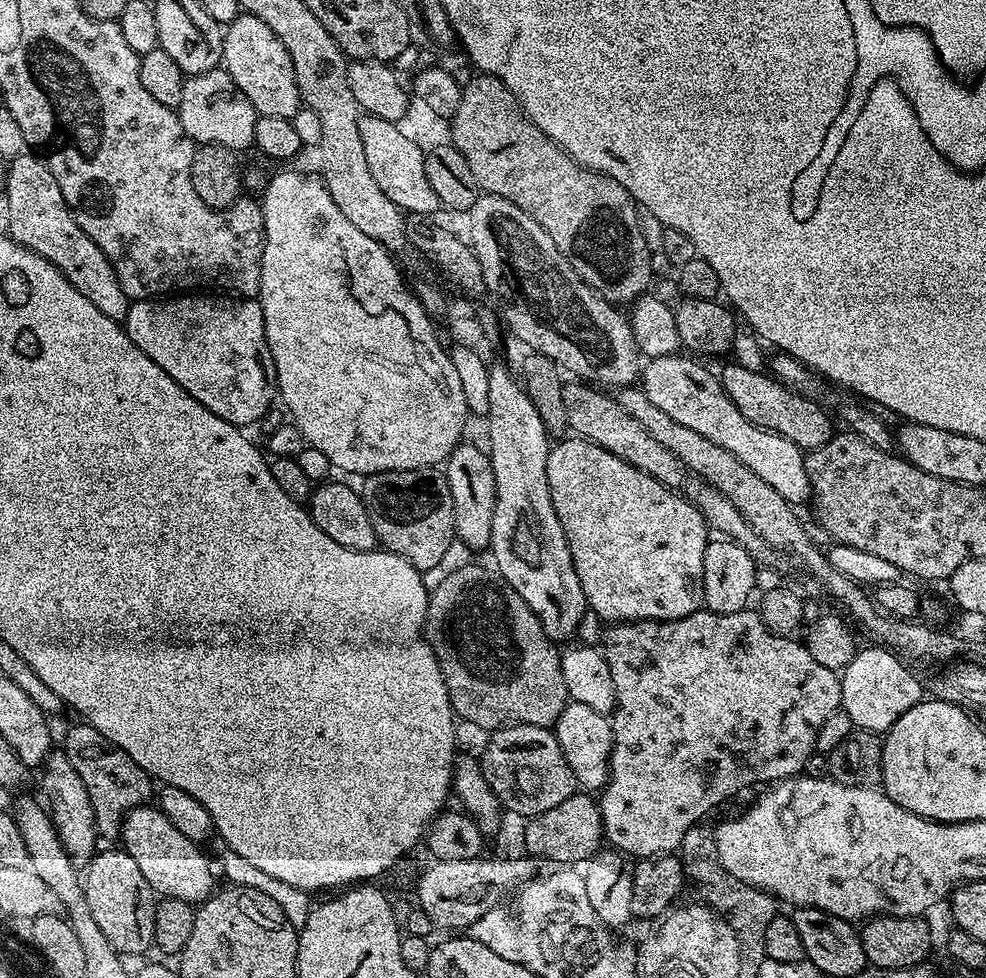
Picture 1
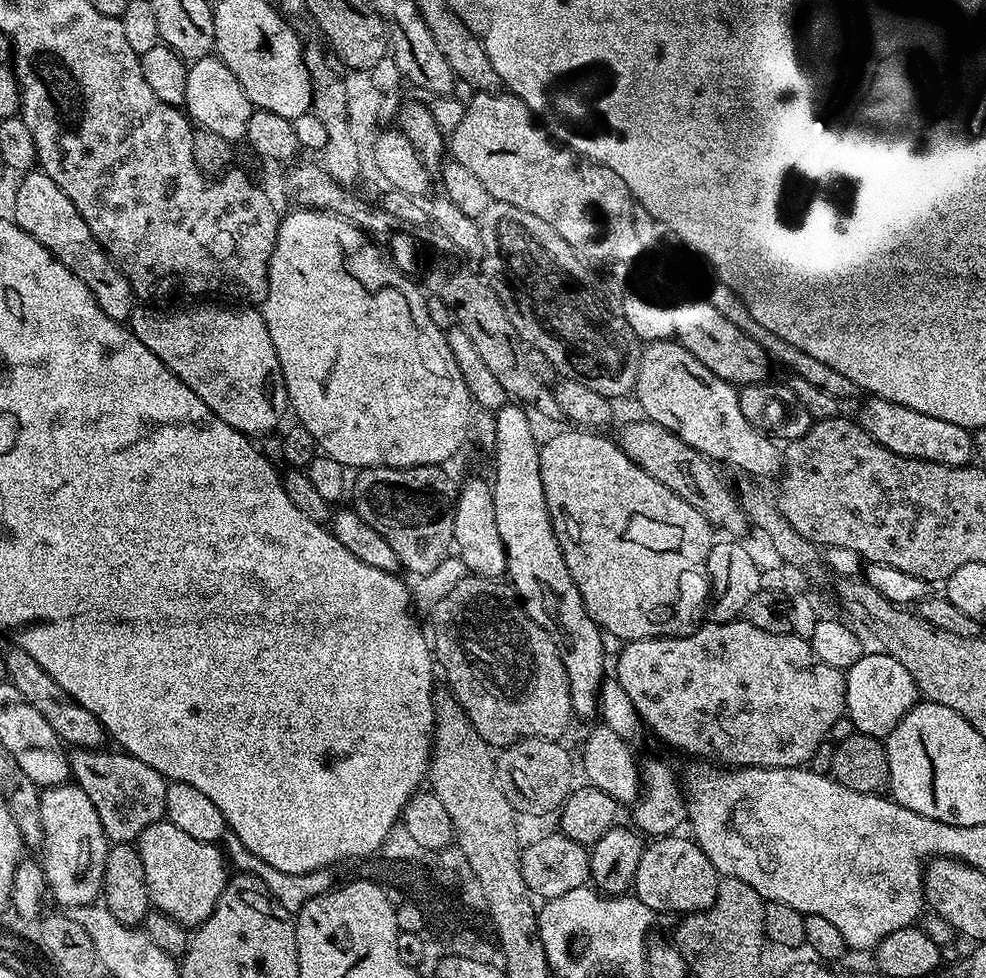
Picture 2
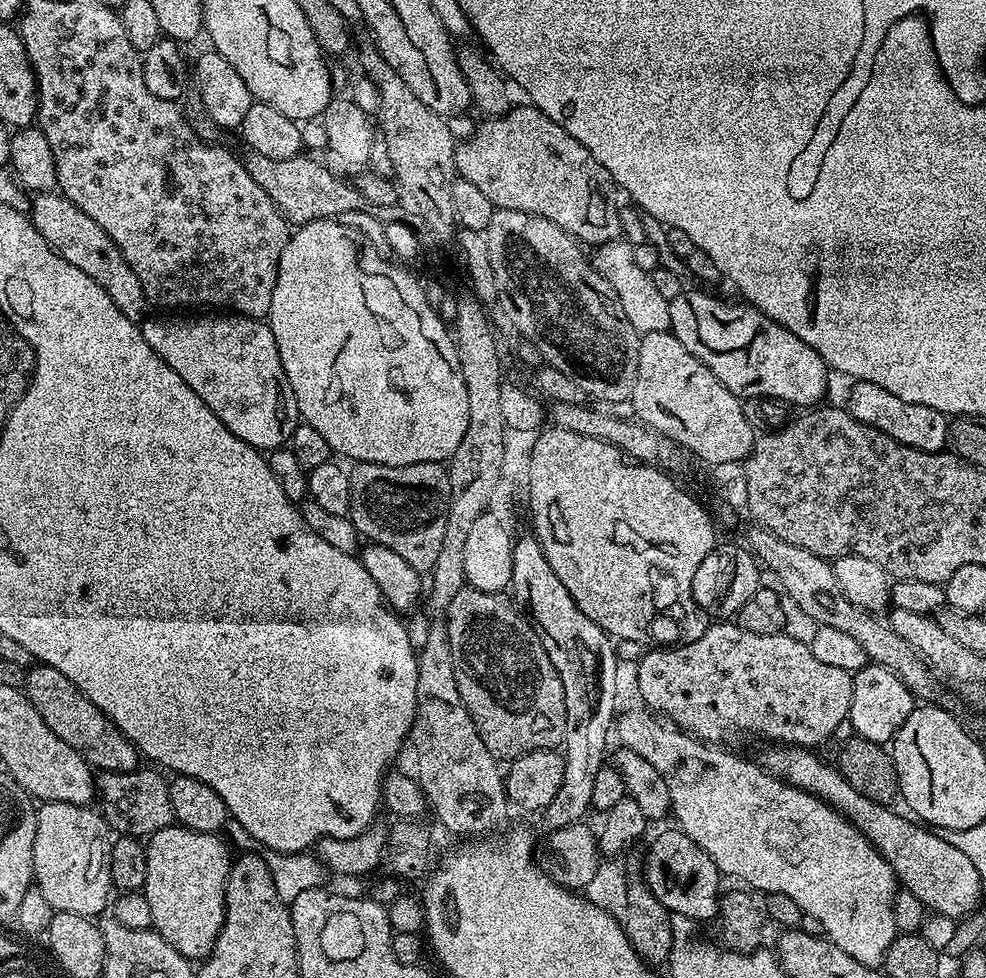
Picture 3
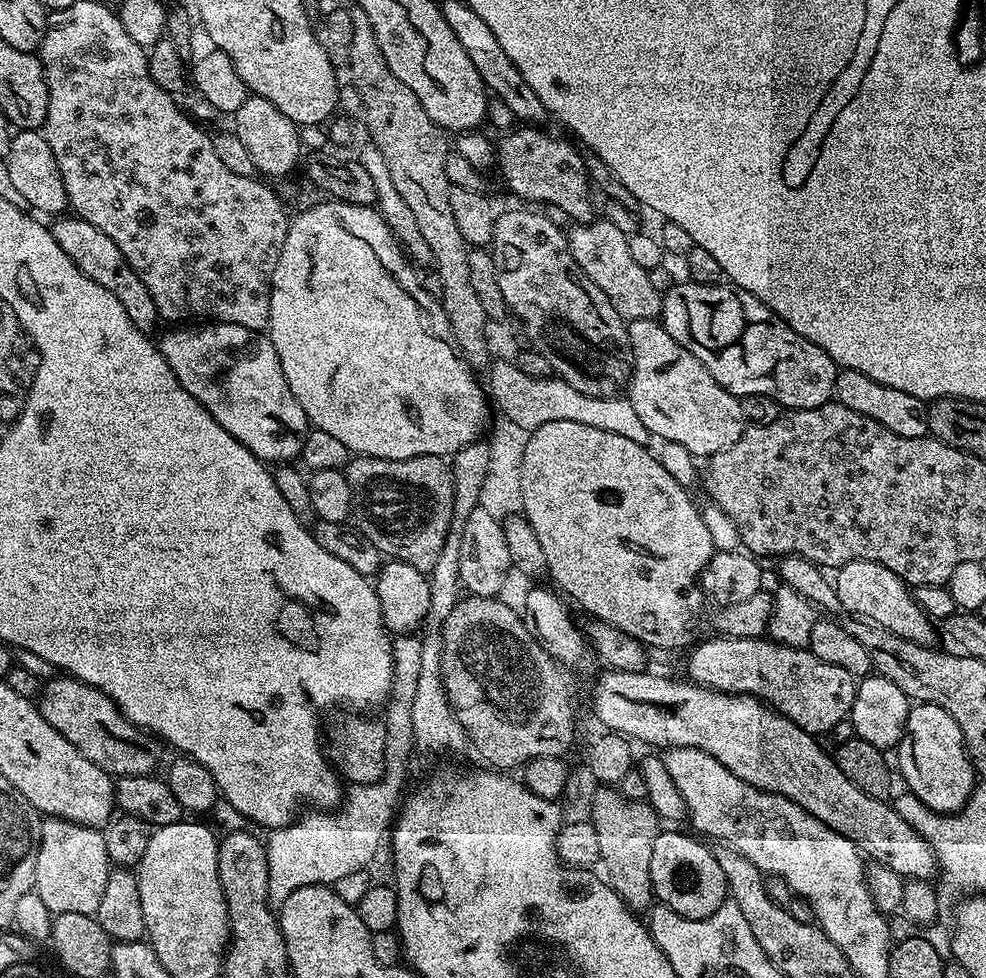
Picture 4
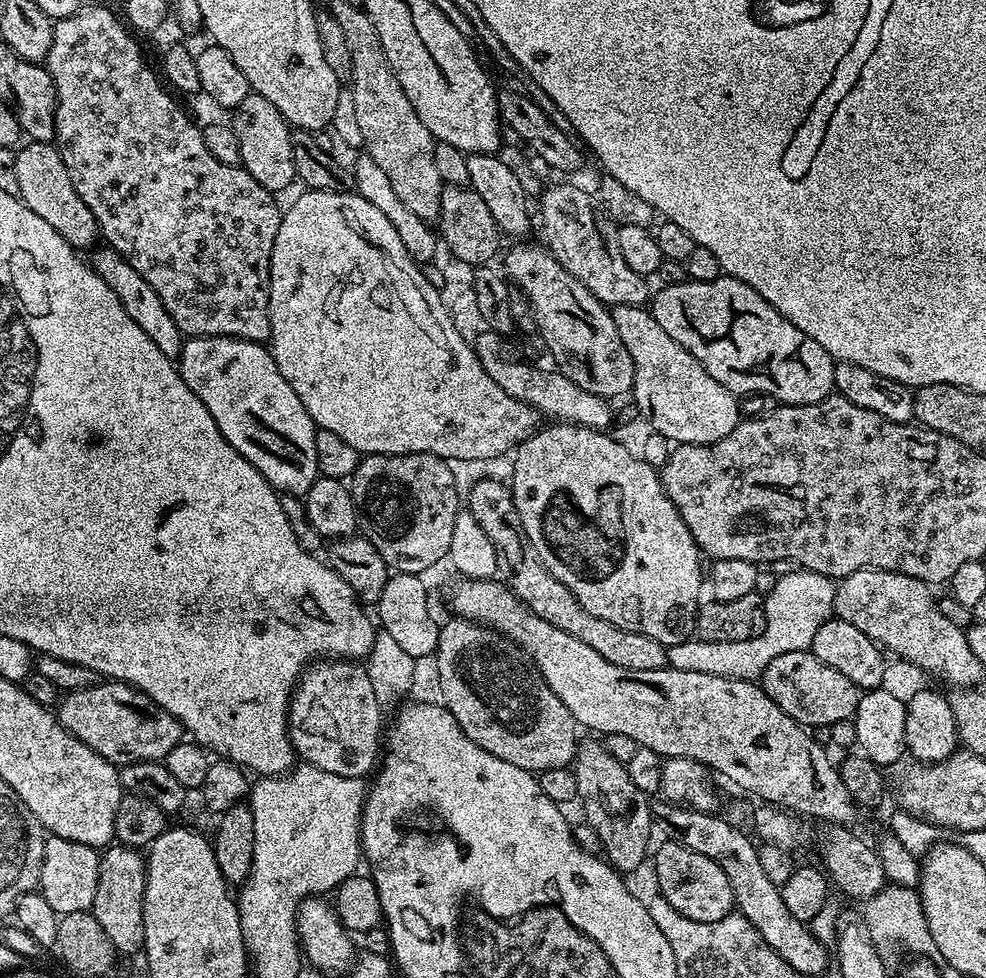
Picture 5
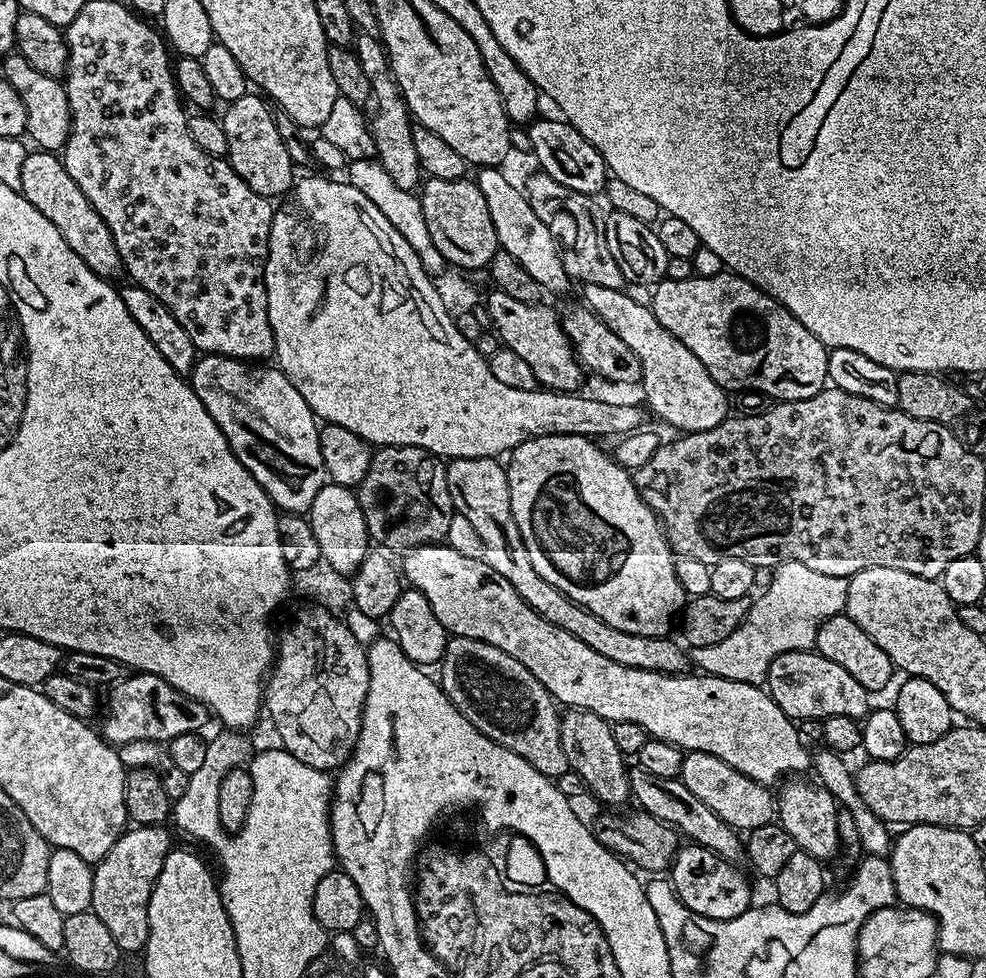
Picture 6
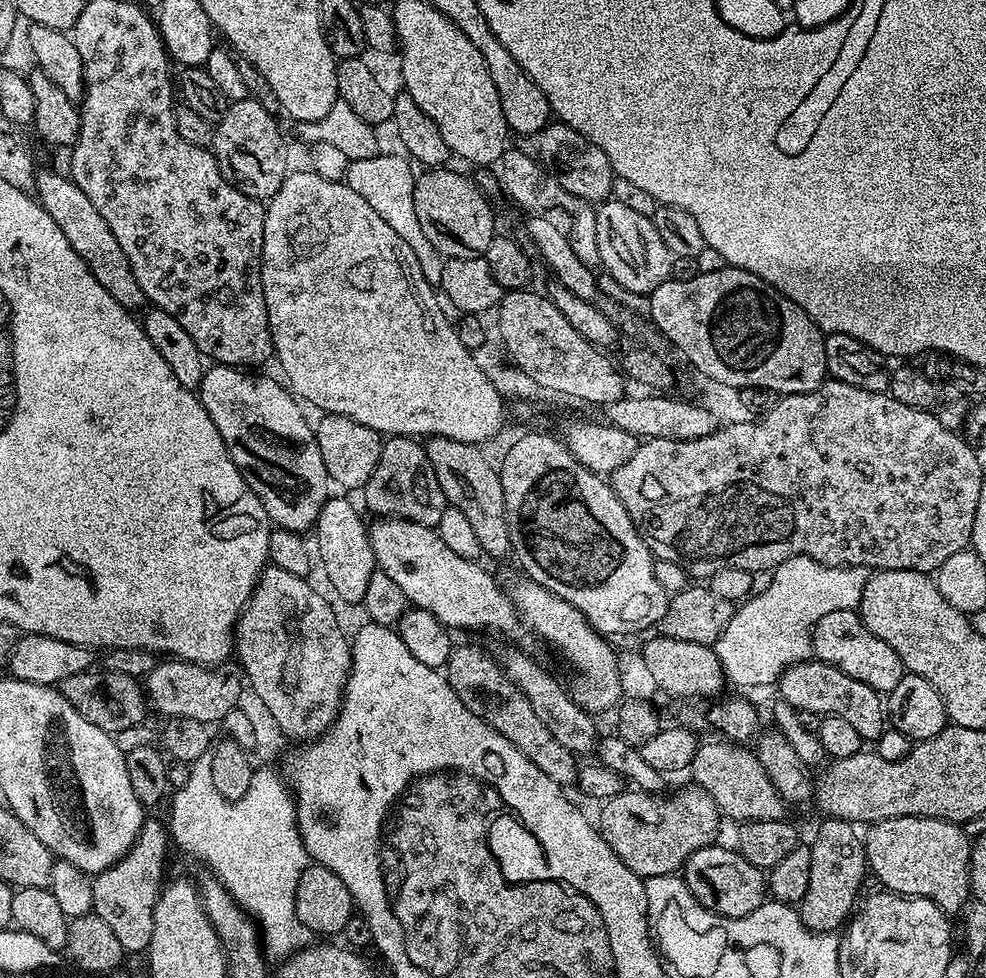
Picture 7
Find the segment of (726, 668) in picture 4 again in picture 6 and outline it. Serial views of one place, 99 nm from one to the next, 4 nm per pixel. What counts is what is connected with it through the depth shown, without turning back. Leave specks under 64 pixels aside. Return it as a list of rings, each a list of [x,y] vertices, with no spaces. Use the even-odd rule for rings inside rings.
[[[815,650],[778,654],[770,662],[766,691],[772,701],[794,722],[808,719],[825,720],[831,716],[845,716],[851,720],[863,721],[870,711],[870,694],[842,666],[822,658]]]

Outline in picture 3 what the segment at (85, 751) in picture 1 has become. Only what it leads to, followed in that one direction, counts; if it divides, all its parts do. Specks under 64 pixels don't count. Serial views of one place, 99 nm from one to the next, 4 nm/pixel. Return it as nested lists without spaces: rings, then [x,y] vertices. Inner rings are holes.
[[[141,766],[134,772],[100,772],[95,777],[94,792],[98,797],[98,808],[113,833],[150,838],[158,830],[173,827],[169,781],[163,780],[159,771],[147,767]]]

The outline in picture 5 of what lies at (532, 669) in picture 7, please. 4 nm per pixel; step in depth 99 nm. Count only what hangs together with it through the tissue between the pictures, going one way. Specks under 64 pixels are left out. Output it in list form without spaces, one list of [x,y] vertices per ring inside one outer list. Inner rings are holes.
[[[588,738],[588,740],[579,745],[576,750],[576,759],[574,761],[574,771],[576,773],[576,795],[578,804],[584,807],[583,823],[591,826],[597,832],[597,838],[602,845],[602,852],[610,861],[613,868],[621,874],[629,874],[644,859],[649,859],[650,848],[648,852],[648,839],[652,836],[652,824],[654,825],[654,808],[650,803],[649,797],[642,790],[638,790],[634,786],[634,782],[630,782],[630,774],[627,767],[622,762],[618,762],[618,758],[614,758],[614,754],[610,754],[603,746],[603,743],[596,738]]]

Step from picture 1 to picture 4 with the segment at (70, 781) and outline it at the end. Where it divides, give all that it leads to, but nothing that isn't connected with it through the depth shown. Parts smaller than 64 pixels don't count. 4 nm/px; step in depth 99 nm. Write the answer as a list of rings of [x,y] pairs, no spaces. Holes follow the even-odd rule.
[[[55,818],[41,823],[34,891],[54,914],[95,916],[98,902],[102,902],[102,893],[106,891],[109,871],[110,861],[101,829]]]

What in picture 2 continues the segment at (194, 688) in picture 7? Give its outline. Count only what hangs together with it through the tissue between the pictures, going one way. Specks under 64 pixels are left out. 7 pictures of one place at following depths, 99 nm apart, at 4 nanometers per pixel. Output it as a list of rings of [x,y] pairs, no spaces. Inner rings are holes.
[[[15,646],[9,647],[3,659],[8,671],[7,683],[13,684],[18,694],[22,694],[22,698],[30,702],[30,706],[34,706],[34,710],[38,710],[38,714],[42,714],[46,722],[50,722],[50,730],[58,734],[61,742],[65,745],[72,744],[73,749],[100,750],[105,747],[106,733],[98,718],[94,718],[94,714],[90,714],[86,706],[82,706],[77,700],[70,699],[66,690],[62,690],[62,686],[58,686],[58,682],[54,682],[54,678],[50,678],[50,674],[46,674],[46,670],[42,670],[42,666],[38,666],[38,662],[34,662],[34,658],[26,654],[26,650]]]

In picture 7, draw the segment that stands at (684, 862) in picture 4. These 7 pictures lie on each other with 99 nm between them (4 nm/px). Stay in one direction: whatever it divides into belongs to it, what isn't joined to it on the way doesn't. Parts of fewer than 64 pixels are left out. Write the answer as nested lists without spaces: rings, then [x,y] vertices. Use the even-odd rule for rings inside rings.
[[[720,842],[706,845],[704,849],[690,854],[682,869],[682,875],[690,894],[698,898],[702,906],[711,912],[730,918],[742,918],[766,900],[765,869],[746,862],[746,858],[735,847],[723,848]]]

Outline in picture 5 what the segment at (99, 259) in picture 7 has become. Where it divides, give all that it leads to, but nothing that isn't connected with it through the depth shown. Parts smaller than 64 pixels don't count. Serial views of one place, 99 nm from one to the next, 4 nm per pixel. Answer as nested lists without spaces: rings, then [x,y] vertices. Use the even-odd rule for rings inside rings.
[[[28,142],[15,155],[14,173],[18,180],[19,197],[24,204],[30,206],[30,210],[34,210],[38,218],[43,218],[49,226],[54,226],[54,230],[62,234],[62,238],[66,238],[71,248],[91,249],[100,236],[100,227],[94,214],[90,214],[90,206],[86,206],[82,198],[78,198],[78,190],[74,190],[74,182],[70,182],[70,174],[66,174],[66,166],[55,143]]]

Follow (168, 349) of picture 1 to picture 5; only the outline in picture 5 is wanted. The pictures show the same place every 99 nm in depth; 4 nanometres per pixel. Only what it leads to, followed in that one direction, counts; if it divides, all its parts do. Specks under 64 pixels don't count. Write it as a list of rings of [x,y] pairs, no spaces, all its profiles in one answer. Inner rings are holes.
[[[194,336],[184,341],[184,348],[178,357],[178,371],[186,386],[202,398],[202,406],[210,410],[210,418],[222,430],[226,442],[266,478],[277,493],[288,493],[303,497],[320,476],[318,450],[314,450],[316,423],[306,414],[306,406],[294,394],[294,386],[282,378],[276,359],[263,343],[254,340],[239,340],[233,336]]]

